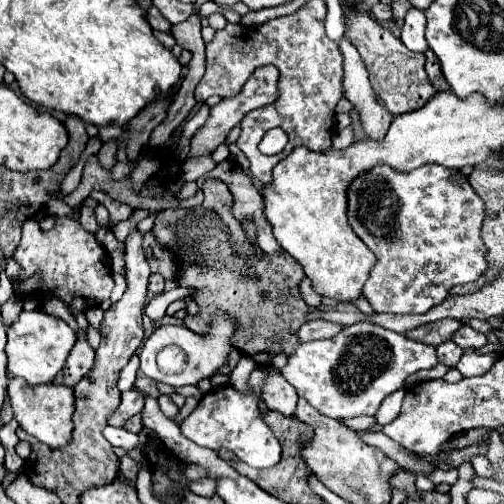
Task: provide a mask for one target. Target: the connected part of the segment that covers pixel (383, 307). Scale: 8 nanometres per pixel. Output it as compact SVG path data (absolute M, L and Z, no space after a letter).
M434 164L402 174L390 166L376 166L372 172L352 182L348 198L348 222L352 230L378 258L362 292L374 312L424 314L440 304L450 294L452 286L474 282L486 270L486 246L480 238L484 202L460 170Z

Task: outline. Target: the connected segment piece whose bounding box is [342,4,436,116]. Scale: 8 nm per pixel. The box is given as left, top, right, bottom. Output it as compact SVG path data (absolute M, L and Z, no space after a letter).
M346 4L342 6L342 10L346 24L346 38L360 52L362 62L370 74L372 90L376 92L380 104L394 116L422 108L436 94L424 70L424 54L416 54L408 50L398 38L394 38L390 30L382 28L376 20L372 20L368 12L360 12L354 6L346 6Z

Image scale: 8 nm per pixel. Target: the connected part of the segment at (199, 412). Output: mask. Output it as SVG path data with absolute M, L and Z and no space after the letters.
M256 368L250 374L250 388L256 392L256 396L240 394L232 386L210 390L208 394L204 394L204 398L198 402L194 412L182 422L184 436L190 438L194 444L210 450L220 450L222 446L254 468L270 468L272 464L276 464L280 460L280 444L274 432L262 422L258 410L262 380L264 380L264 372Z

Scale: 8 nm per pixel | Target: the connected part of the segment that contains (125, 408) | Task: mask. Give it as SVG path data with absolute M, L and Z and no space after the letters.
M126 390L122 392L122 402L118 406L118 410L112 414L112 418L108 420L108 424L122 428L134 414L140 414L144 406L144 398L140 398L140 394L136 390Z

